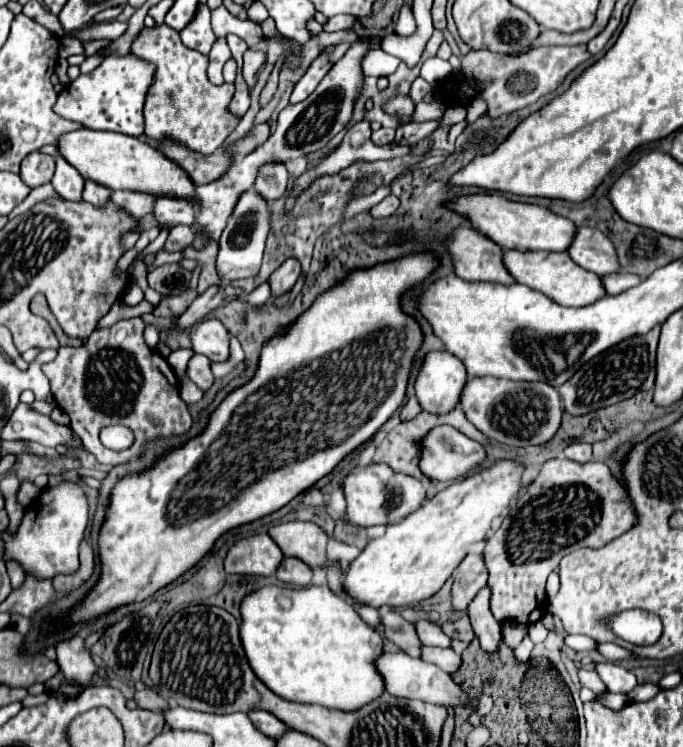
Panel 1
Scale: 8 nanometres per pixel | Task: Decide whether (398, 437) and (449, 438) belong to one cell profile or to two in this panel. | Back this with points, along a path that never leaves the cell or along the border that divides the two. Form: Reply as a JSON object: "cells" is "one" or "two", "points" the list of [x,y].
{"cells":"two","points":[[430,479],[421,474],[420,453],[421,440],[424,440],[425,436],[434,427],[451,425],[458,431],[464,432],[464,435],[486,446]]}

